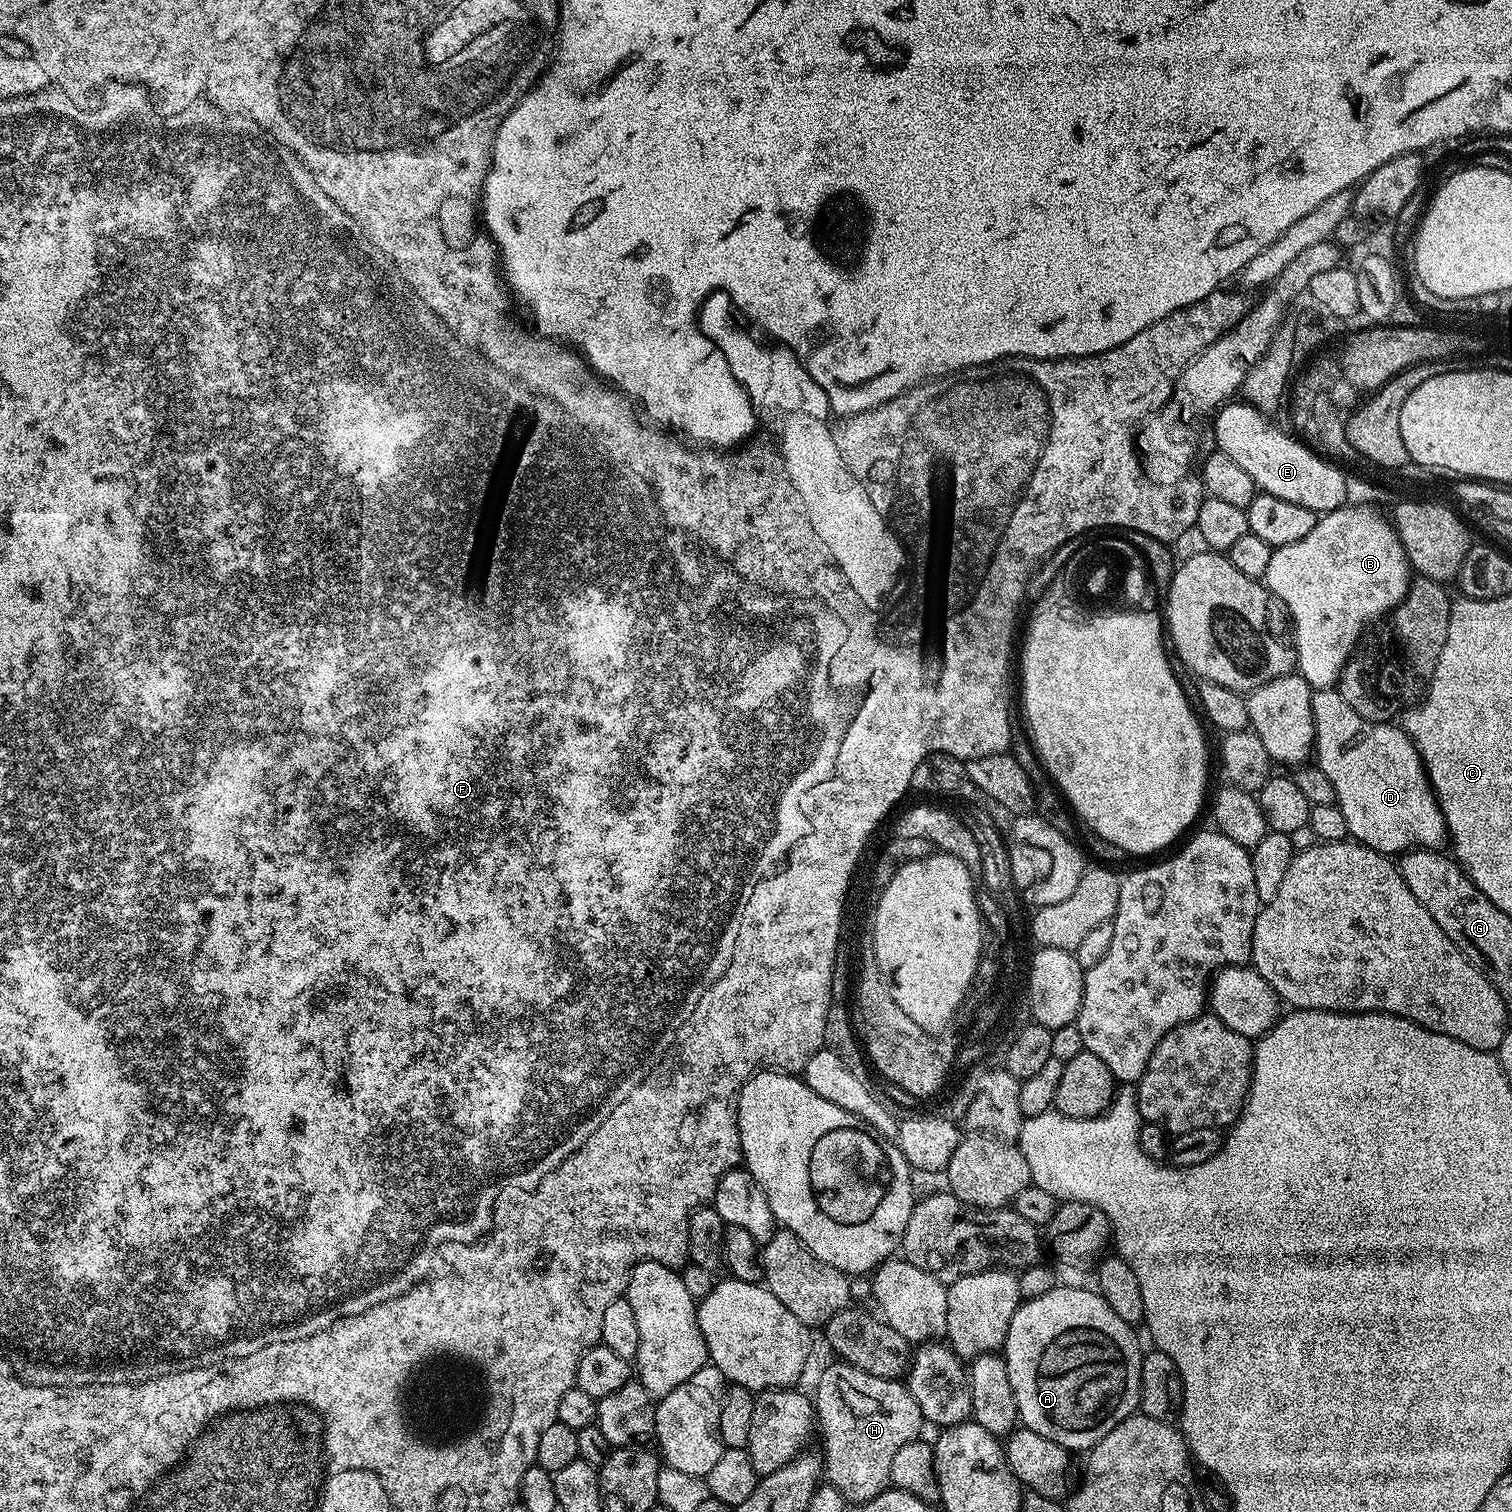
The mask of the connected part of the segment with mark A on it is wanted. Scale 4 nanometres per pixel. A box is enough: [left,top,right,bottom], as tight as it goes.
[1002,1286,1141,1450]

